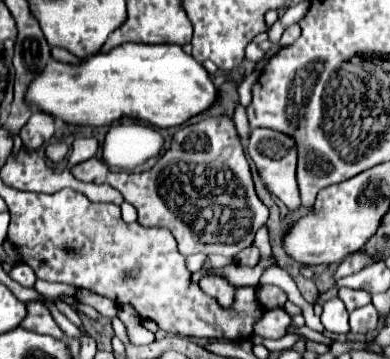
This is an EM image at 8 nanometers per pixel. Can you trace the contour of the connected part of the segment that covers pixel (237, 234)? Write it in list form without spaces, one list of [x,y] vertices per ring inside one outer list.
[[[227,116],[207,118],[195,126],[181,128],[173,136],[169,152],[161,156],[149,172],[115,174],[97,158],[73,166],[71,172],[83,182],[109,184],[119,190],[123,198],[137,208],[137,222],[141,226],[171,230],[183,256],[201,252],[235,258],[243,248],[253,244],[255,232],[269,218],[269,208],[255,192],[251,168],[235,124]]]

